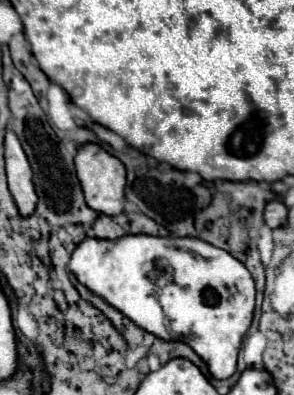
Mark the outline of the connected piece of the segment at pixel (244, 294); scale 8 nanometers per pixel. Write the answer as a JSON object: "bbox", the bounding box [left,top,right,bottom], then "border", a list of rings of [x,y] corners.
{"bbox":[68,235,256,379],"border":[[[124,235],[114,241],[88,237],[76,245],[68,267],[82,285],[104,297],[144,331],[150,331],[160,339],[180,339],[188,343],[208,363],[208,369],[216,379],[228,379],[236,371],[242,337],[252,323],[256,289],[248,269],[224,249],[218,249],[202,239],[174,235]]]}

